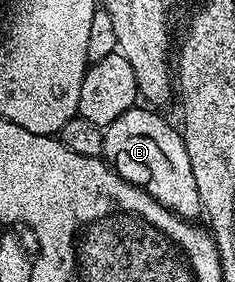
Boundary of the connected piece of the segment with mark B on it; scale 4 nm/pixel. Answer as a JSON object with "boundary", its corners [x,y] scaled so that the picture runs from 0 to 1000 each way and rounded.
{"boundary":[[[574,379],[447,447],[443,567],[528,638],[647,691],[762,773],[838,773],[860,752],[860,723],[783,493],[770,468],[745,447],[736,457],[672,401],[685,397],[638,379]]]}

